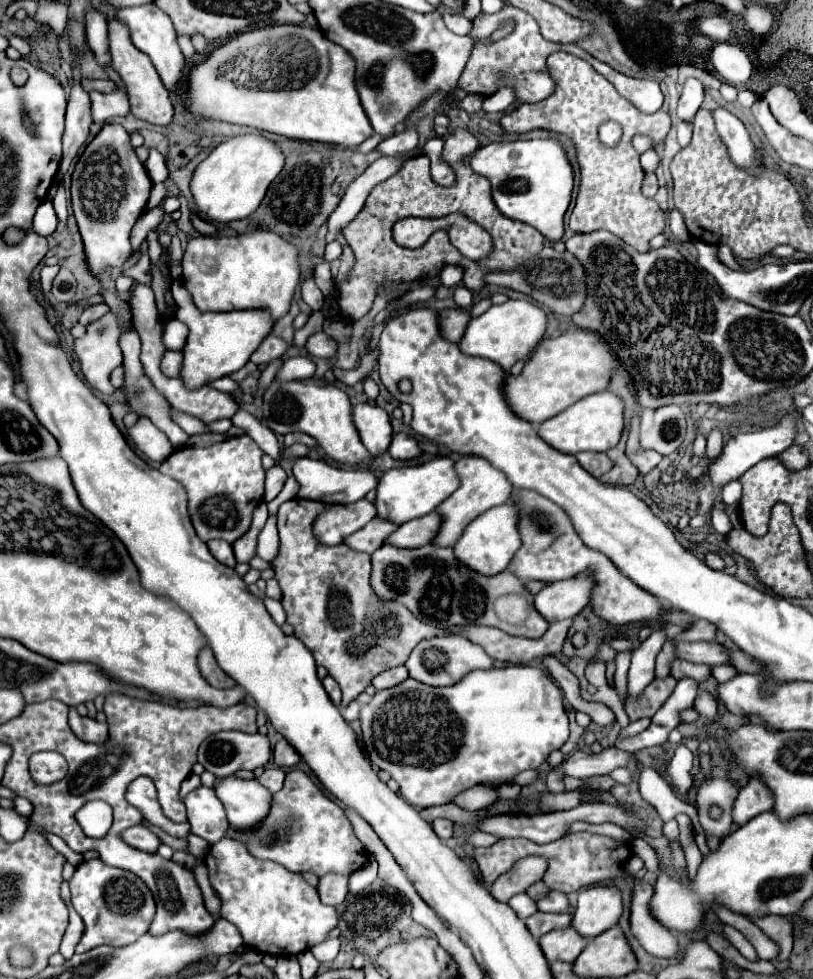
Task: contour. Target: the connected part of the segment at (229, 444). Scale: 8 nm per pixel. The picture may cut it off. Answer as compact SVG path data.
M232 437L206 449L182 447L176 449L162 465L160 471L176 479L188 495L188 511L196 533L208 539L224 539L234 543L240 539L252 521L252 511L264 495L264 451L248 437Z

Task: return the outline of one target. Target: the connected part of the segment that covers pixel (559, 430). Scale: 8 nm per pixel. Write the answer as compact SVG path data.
M600 391L580 399L566 411L538 425L540 437L562 453L576 455L580 451L608 451L618 445L624 429L624 401L612 391Z

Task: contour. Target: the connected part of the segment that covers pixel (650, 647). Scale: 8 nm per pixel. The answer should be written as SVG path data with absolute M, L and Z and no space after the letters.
M660 625L632 653L632 665L628 671L628 695L640 695L642 689L654 681L654 659L662 649L664 641L666 641L666 625Z

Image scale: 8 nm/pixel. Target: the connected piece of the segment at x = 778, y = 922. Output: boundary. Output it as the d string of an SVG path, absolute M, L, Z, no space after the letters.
M768 915L760 919L750 919L754 925L758 925L774 943L778 943L778 961L786 961L792 951L792 921L788 917L780 915Z

